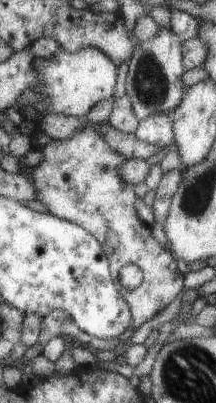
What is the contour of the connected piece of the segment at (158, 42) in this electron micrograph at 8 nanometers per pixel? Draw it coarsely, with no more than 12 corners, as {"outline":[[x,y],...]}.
{"outline":[[160,27],[127,65],[138,122],[186,97],[183,42]]}

